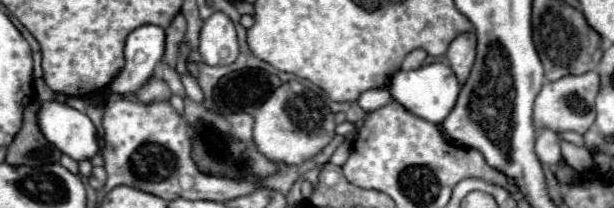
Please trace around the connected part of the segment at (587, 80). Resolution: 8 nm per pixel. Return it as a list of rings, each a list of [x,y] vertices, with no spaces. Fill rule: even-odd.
[[[590,71],[584,75],[566,75],[558,81],[552,81],[542,87],[534,103],[534,125],[536,129],[552,129],[556,133],[576,131],[584,135],[594,125],[594,99],[598,95],[598,73]],[[538,105],[538,107],[536,107]]]

